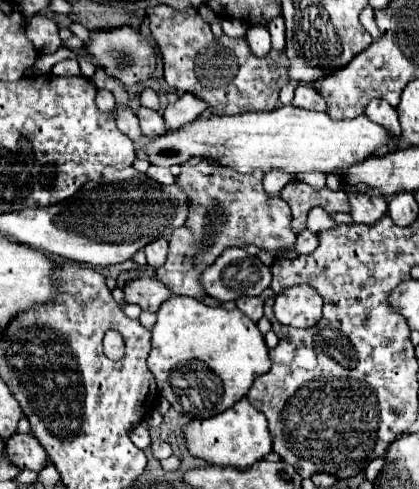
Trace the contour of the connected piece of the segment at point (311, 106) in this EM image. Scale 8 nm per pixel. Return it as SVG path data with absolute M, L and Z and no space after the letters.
M301 83L295 89L295 97L293 97L291 105L301 107L301 109L309 109L309 111L325 111L325 107L327 107L323 97L313 87L309 87L305 83Z

